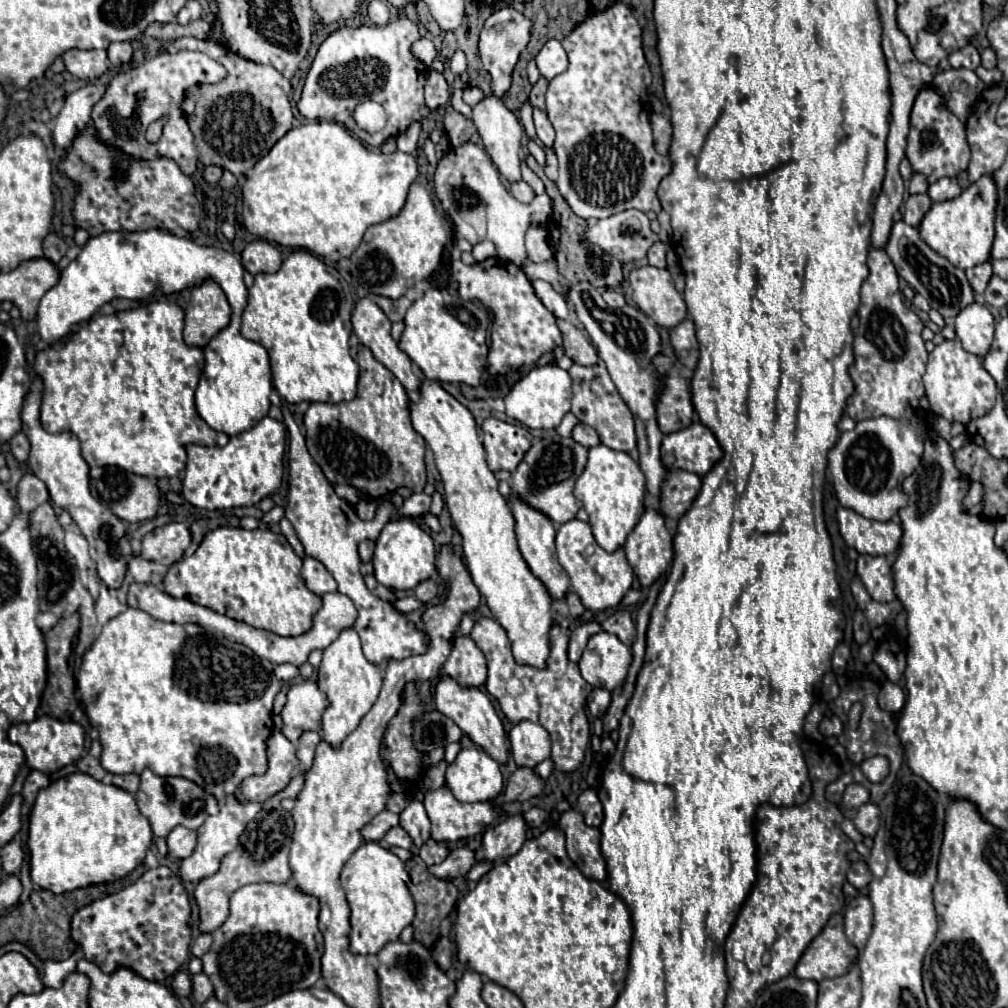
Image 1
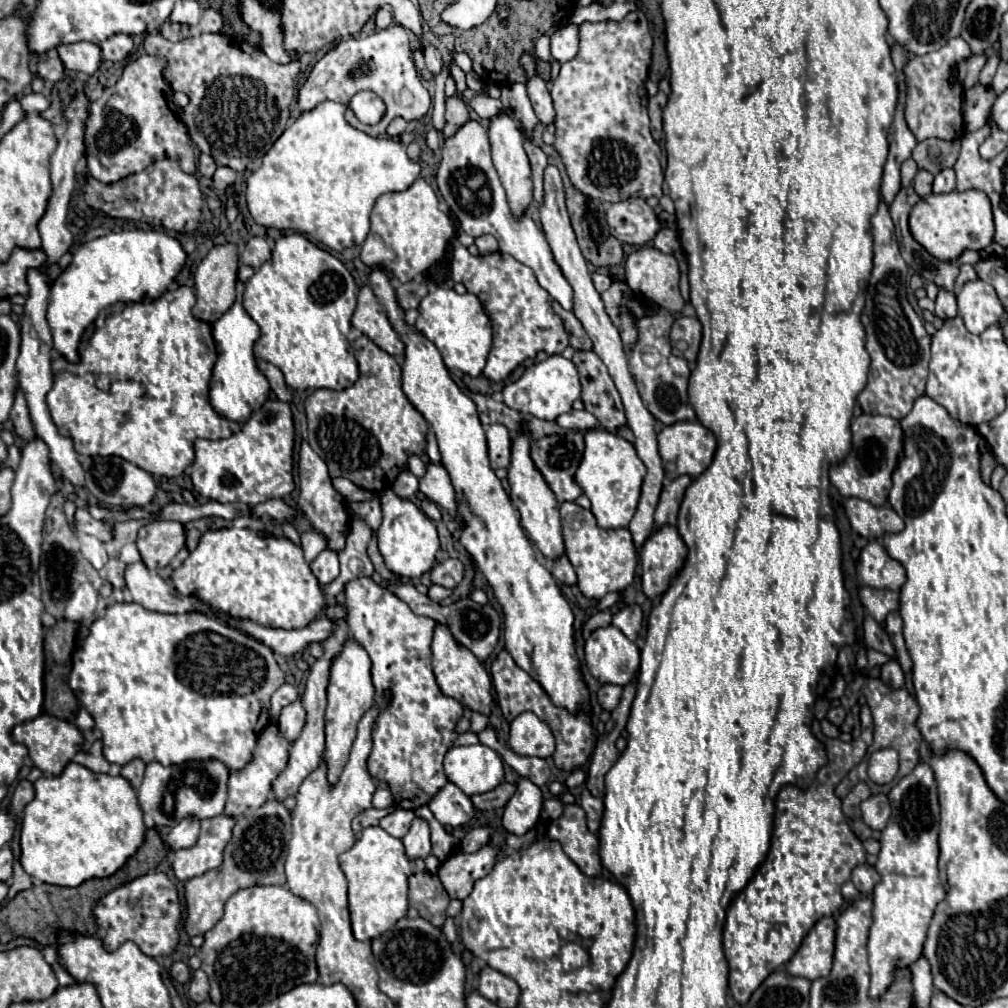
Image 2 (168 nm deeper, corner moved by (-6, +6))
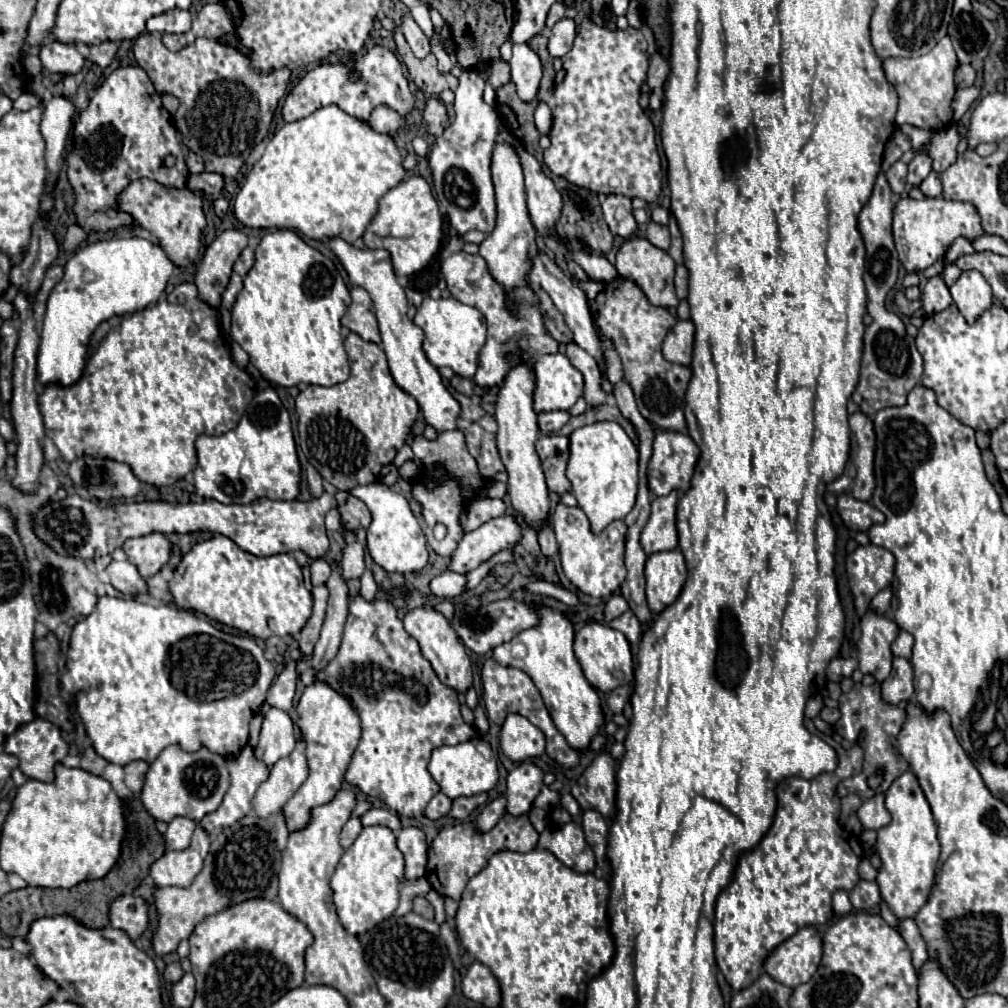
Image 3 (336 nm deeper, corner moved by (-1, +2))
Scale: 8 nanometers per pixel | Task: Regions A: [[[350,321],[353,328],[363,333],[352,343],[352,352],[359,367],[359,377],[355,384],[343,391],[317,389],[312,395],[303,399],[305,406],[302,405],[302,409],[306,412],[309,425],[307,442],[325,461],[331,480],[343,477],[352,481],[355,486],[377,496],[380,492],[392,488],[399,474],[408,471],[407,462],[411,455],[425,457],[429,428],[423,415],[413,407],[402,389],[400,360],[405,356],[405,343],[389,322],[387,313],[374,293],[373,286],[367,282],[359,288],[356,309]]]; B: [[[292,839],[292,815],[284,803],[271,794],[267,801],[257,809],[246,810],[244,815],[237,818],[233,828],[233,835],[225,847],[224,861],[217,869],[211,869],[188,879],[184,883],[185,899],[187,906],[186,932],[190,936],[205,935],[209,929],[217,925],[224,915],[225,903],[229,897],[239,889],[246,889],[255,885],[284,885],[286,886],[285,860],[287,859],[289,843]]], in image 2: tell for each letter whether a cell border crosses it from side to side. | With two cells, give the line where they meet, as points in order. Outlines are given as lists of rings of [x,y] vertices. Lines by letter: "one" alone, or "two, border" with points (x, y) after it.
A: two, border (363, 335), (368, 336), (380, 348), (400, 359)
B: one

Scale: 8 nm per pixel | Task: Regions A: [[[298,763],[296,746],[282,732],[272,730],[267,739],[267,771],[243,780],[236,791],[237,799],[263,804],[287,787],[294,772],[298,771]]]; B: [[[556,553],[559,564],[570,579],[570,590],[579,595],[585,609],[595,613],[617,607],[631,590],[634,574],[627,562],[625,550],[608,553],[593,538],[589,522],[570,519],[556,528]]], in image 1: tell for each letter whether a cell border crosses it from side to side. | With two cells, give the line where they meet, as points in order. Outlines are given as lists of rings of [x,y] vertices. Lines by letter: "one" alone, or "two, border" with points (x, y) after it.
A: one
B: one

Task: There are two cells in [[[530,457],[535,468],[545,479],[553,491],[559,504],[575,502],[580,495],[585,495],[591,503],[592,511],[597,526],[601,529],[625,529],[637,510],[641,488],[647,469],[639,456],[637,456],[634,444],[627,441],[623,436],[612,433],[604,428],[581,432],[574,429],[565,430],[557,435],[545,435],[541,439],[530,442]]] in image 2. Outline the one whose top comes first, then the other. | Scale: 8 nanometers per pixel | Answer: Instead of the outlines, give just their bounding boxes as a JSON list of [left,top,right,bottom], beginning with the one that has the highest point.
[[575,428,647,529],[530,429,584,504]]

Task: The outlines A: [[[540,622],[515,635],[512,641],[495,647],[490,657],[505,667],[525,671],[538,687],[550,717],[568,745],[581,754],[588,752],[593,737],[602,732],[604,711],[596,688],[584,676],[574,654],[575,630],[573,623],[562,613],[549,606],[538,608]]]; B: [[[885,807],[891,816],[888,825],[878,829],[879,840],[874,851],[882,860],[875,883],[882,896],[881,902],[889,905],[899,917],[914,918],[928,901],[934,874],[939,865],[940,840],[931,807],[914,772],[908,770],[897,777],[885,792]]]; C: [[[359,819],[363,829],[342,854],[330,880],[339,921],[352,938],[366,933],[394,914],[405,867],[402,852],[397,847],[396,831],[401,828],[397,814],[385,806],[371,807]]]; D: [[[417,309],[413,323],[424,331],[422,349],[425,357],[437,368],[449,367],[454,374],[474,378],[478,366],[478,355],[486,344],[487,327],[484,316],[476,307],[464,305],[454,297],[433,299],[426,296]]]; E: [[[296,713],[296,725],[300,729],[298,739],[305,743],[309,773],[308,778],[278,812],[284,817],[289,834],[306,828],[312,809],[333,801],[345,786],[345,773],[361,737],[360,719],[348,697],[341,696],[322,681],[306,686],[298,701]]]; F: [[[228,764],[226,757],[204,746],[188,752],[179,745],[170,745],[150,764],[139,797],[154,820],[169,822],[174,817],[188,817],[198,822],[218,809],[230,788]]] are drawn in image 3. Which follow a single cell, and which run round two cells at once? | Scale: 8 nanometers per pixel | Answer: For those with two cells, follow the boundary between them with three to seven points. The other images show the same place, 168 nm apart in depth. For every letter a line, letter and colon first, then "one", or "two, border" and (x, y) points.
A: one
B: one
C: two, border (363, 827), (381, 824), (395, 831)
D: one
E: one
F: one

